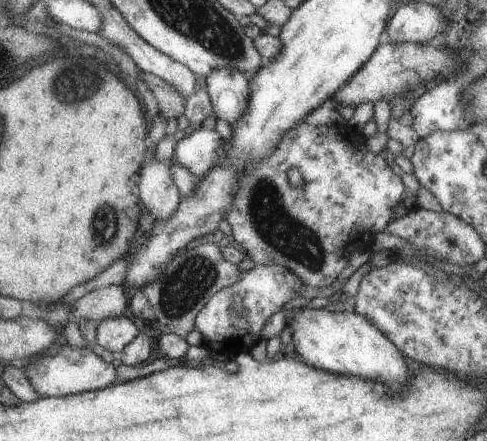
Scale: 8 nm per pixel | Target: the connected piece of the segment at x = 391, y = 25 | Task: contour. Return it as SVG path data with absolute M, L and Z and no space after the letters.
M410 2L401 5L388 20L386 32L391 43L430 44L439 42L446 34L443 15L427 3Z

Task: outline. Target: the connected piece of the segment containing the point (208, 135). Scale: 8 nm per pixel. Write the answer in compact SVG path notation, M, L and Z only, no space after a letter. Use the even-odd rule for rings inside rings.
M201 127L177 142L172 161L178 161L198 177L204 177L217 160L222 146L222 136L216 130Z

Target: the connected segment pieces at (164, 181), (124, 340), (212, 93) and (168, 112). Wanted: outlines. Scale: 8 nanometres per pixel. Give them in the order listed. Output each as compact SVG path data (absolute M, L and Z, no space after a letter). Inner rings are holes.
M155 156L146 157L139 171L137 188L139 200L156 221L165 222L176 214L181 195L172 181L168 162L158 162Z
M128 314L98 323L96 344L113 352L121 352L141 332L141 326Z
M215 69L210 77L206 78L206 90L213 107L213 114L220 120L234 125L246 114L249 106L249 83L248 76L231 69Z
M142 71L137 78L139 81L146 83L148 89L156 97L159 114L166 122L169 118L178 120L184 115L186 100L170 84L151 73Z

